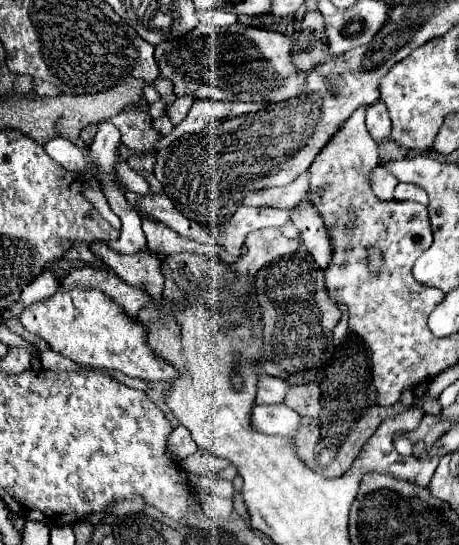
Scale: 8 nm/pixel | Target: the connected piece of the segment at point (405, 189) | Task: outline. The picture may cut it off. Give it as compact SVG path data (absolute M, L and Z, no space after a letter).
M397 184L395 194L397 200L411 200L411 202L419 202L419 204L429 204L429 198L425 194L423 188L419 188L417 184Z

